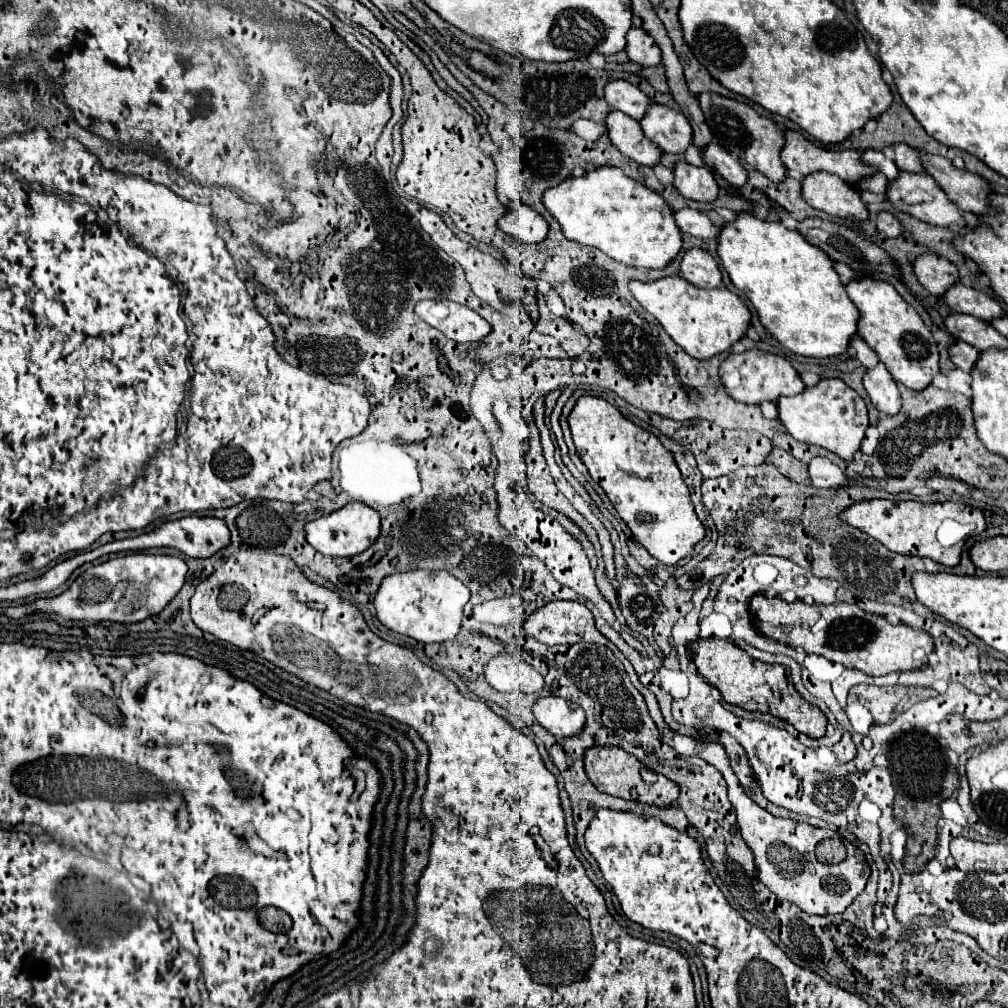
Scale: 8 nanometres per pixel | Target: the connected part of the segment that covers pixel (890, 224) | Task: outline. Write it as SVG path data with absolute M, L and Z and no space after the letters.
M882 211L882 213L878 215L876 227L878 227L878 233L882 233L884 237L898 237L898 235L902 233L902 227L900 227L898 219L892 217L892 215L886 213L886 211Z

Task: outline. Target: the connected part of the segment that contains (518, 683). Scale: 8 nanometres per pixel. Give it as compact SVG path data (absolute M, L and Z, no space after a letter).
M504 653L492 659L484 669L486 681L502 693L522 691L522 693L538 693L544 689L544 679L534 667L518 659L516 655Z

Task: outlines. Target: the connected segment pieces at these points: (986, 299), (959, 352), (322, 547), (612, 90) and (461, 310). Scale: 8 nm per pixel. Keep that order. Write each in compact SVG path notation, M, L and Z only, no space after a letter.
M960 281L954 283L952 287L948 287L942 299L946 301L946 305L952 311L968 313L982 321L992 321L996 317L1002 317L1002 307L994 297L990 297L988 293L978 291L974 287L966 287Z
M956 341L954 345L948 347L948 353L950 353L950 361L952 361L958 369L970 373L970 369L974 367L974 363L976 363L980 351L974 349L972 345L964 343L964 341Z
M348 503L340 511L334 511L326 517L310 521L306 525L308 543L322 555L328 557L356 557L366 551L380 535L380 515L364 503Z
M622 79L606 83L604 97L612 109L618 109L618 111L630 115L632 119L640 119L650 103L646 93L642 93L636 85L622 81Z
M426 299L420 301L414 311L430 327L458 343L480 341L490 333L490 325L476 311L454 301Z

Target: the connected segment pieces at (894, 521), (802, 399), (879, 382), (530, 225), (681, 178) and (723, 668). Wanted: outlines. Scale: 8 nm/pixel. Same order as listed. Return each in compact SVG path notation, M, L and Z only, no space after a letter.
M870 499L870 501L854 503L852 507L844 509L840 513L840 519L844 523L868 533L870 537L874 537L876 541L880 541L884 547L888 547L894 553L930 557L932 561L946 565L946 567L958 565L962 547L942 547L940 543L936 543L936 529L940 527L940 523L944 519L954 519L960 523L974 523L976 529L986 529L984 515L980 509L974 509L966 503L952 503L952 501L946 501L946 503L920 503L920 501L892 503L888 499Z
M820 379L818 385L806 387L800 395L782 397L776 405L778 419L794 439L820 445L842 459L852 459L860 449L860 441L868 427L868 411L862 397L842 379Z
M878 363L872 369L866 369L864 373L864 389L868 391L868 397L872 405L886 413L886 415L896 415L900 411L900 391L896 387L896 381L888 373L888 369Z
M512 203L510 211L504 215L504 219L500 219L498 227L524 243L542 243L548 235L548 223L544 217L522 203Z
M690 163L674 165L674 187L678 193L692 201L714 201L718 197L718 183L706 167Z
M716 637L698 639L692 645L692 655L694 655L694 663L698 667L698 673L712 687L716 687L722 693L726 703L738 705L746 711L770 713L770 715L794 725L800 733L804 733L808 737L814 737L814 739L824 737L824 733L826 733L824 713L818 707L814 707L802 699L802 695L794 689L786 667L756 661L756 659L748 657L734 641L716 639Z

